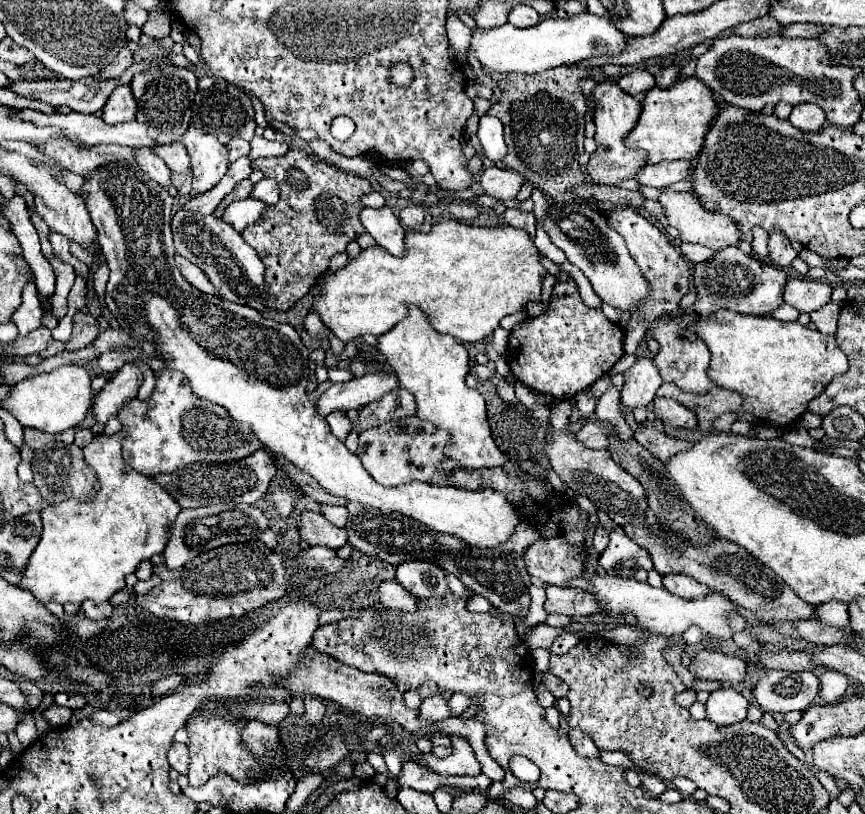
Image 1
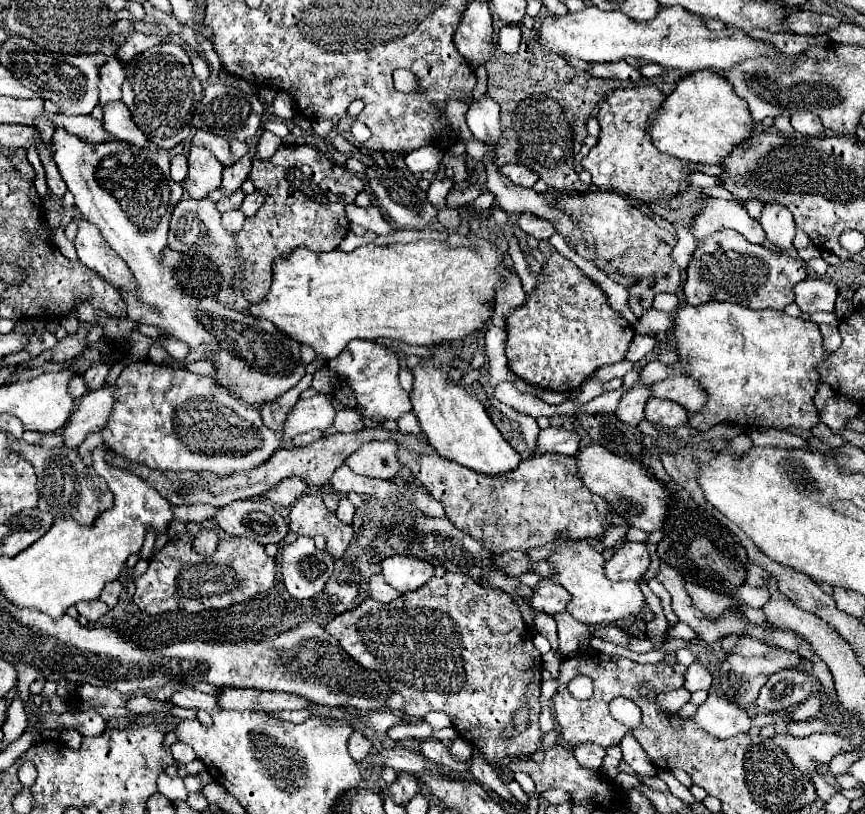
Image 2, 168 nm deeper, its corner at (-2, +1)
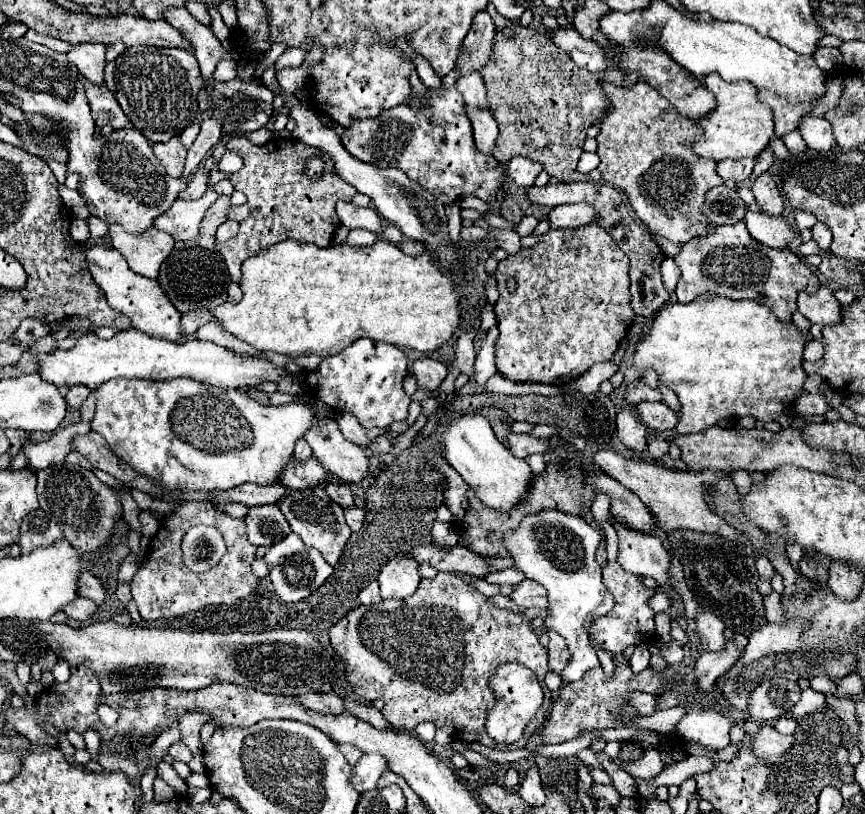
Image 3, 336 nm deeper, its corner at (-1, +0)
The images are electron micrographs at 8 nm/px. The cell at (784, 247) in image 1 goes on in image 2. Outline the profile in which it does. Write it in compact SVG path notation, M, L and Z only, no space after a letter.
M764 205L760 225L766 233L766 239L776 247L776 251L784 253L792 249L792 239L794 239L794 219L790 211L782 205Z

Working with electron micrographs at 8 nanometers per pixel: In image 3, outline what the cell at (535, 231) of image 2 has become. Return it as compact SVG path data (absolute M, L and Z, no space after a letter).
M563 204L551 210L551 228L577 228L597 220L597 212L591 204Z

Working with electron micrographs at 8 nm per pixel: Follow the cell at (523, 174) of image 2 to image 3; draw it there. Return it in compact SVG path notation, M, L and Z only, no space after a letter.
M517 156L507 164L507 176L525 188L533 186L533 182L541 170L543 170L543 166L539 162L533 162L531 158L525 158L525 156Z

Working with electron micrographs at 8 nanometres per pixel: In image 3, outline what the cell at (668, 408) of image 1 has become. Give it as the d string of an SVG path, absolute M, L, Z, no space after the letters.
M641 402L635 406L639 420L651 430L673 430L677 426L677 414L663 402Z

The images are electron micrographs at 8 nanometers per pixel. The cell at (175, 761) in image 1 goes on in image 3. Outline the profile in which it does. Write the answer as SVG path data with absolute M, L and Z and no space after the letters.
M179 740L179 742L175 742L171 748L169 748L169 752L167 752L173 760L181 760L181 762L189 762L191 758L193 758L193 754L191 754L191 750Z

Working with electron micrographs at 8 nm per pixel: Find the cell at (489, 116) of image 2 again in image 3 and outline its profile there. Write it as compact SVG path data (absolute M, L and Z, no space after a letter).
M469 72L469 74L459 76L455 86L457 86L457 90L461 92L461 96L463 96L463 100L465 100L467 104L487 108L485 84L483 84L483 78L481 78L479 72Z

